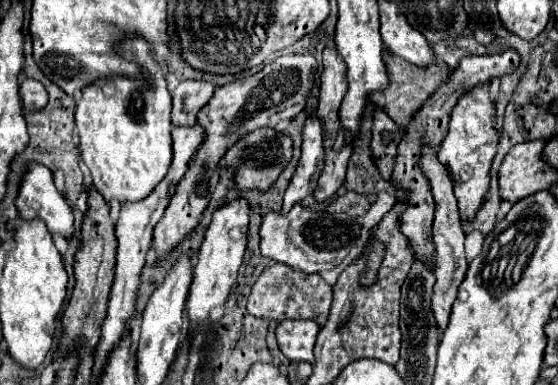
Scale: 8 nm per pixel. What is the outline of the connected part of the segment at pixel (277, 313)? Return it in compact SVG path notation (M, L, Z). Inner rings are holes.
M273 264L271 268L263 270L259 280L255 282L247 310L253 316L267 318L267 320L287 320L287 318L309 318L315 320L319 326L327 322L329 310L333 302L331 286L319 274L305 274L283 264Z

